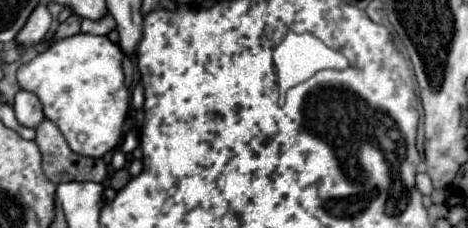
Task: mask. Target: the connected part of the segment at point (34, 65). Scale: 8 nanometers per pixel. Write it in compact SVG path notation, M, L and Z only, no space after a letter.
M76 34L54 42L46 52L20 66L18 84L40 98L44 116L60 128L72 152L104 158L106 152L118 146L130 106L130 90L124 86L122 60L124 54L120 46L110 38Z

